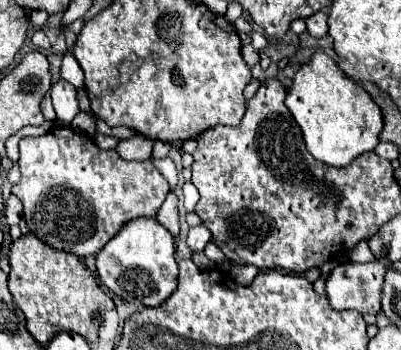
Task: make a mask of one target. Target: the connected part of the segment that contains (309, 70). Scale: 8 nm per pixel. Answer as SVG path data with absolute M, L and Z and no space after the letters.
M317 52L297 70L285 104L303 132L311 156L327 166L349 166L357 156L371 152L379 144L379 134L383 130L379 106L323 52Z

